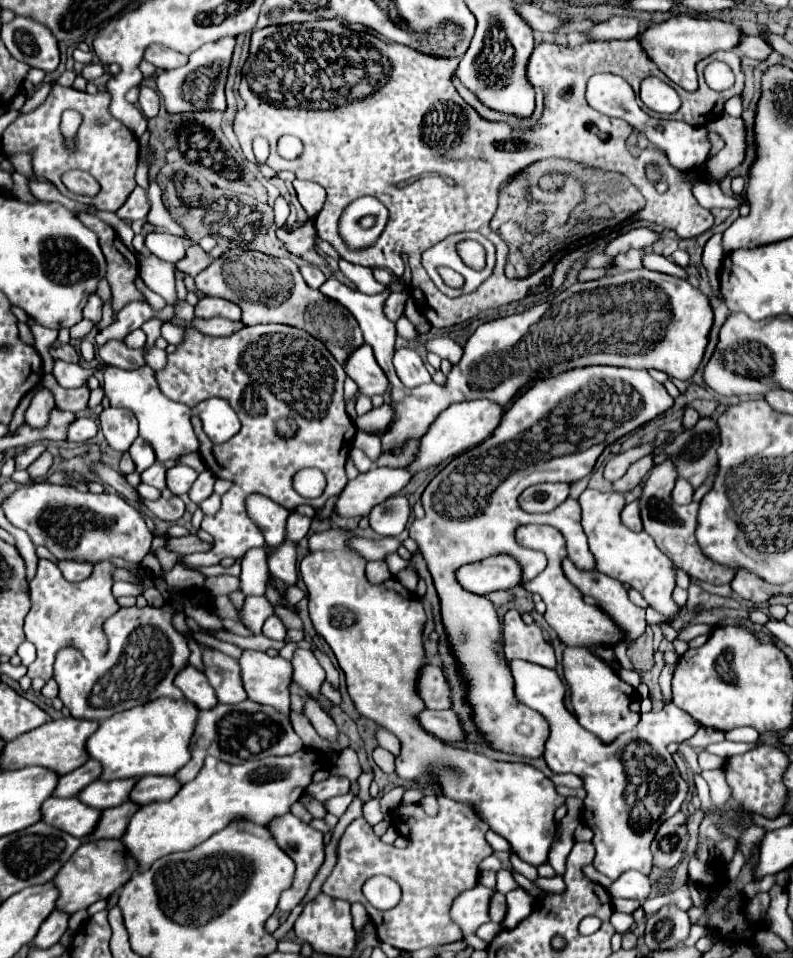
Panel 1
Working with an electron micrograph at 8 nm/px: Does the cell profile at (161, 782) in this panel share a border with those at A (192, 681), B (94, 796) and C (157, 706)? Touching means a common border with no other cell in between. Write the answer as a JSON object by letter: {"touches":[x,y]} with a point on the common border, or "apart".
{"A":"apart","B":{"touches":[130,789]},"C":{"touches":[154,775]}}

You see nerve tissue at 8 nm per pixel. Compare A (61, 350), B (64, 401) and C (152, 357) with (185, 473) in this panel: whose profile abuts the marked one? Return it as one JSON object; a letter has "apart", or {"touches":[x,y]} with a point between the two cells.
{"A":"apart","B":"apart","C":"apart"}

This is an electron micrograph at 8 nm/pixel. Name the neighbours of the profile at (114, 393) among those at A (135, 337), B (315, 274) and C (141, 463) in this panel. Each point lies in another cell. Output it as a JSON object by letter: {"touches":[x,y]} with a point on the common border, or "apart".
{"A":"apart","B":"apart","C":{"touches":[150,446]}}

